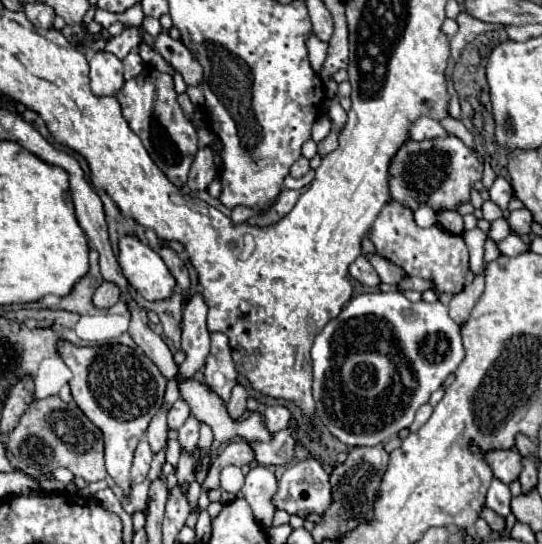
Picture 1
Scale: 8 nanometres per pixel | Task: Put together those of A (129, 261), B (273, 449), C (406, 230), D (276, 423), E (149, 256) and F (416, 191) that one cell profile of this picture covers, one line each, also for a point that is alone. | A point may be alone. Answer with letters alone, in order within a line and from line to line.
A E
B
C
D
F

